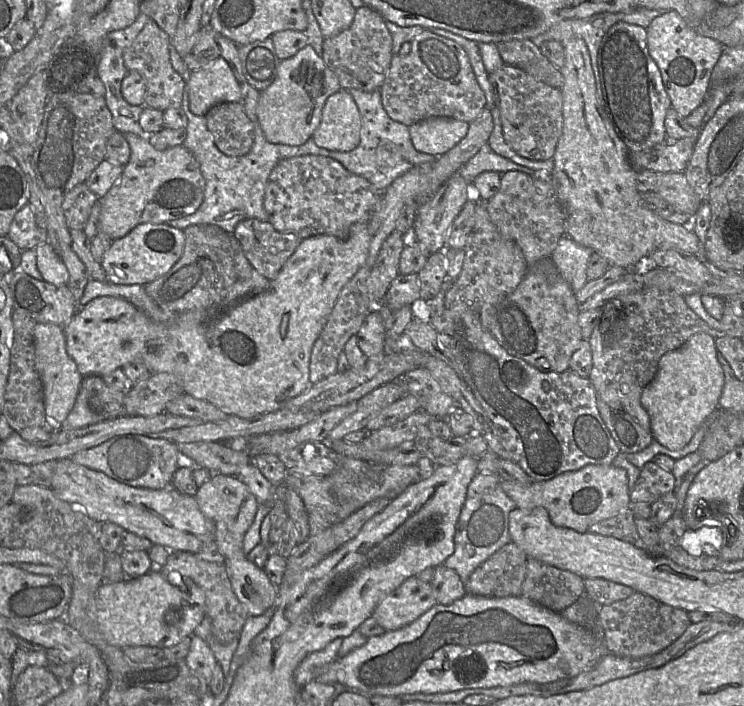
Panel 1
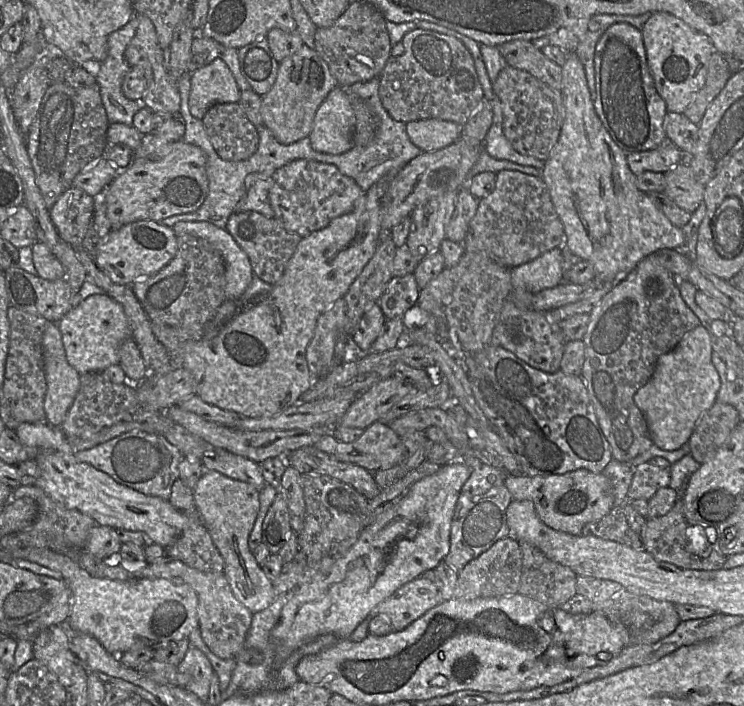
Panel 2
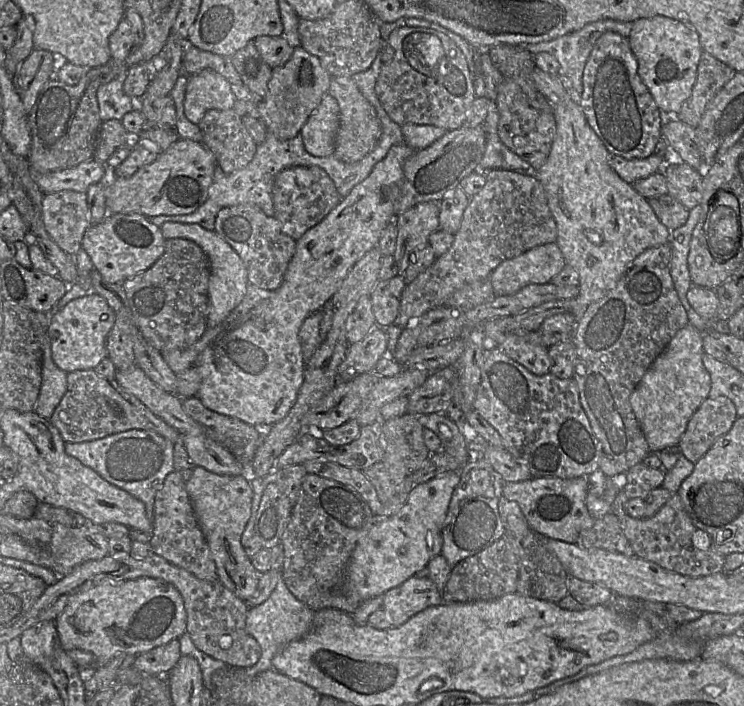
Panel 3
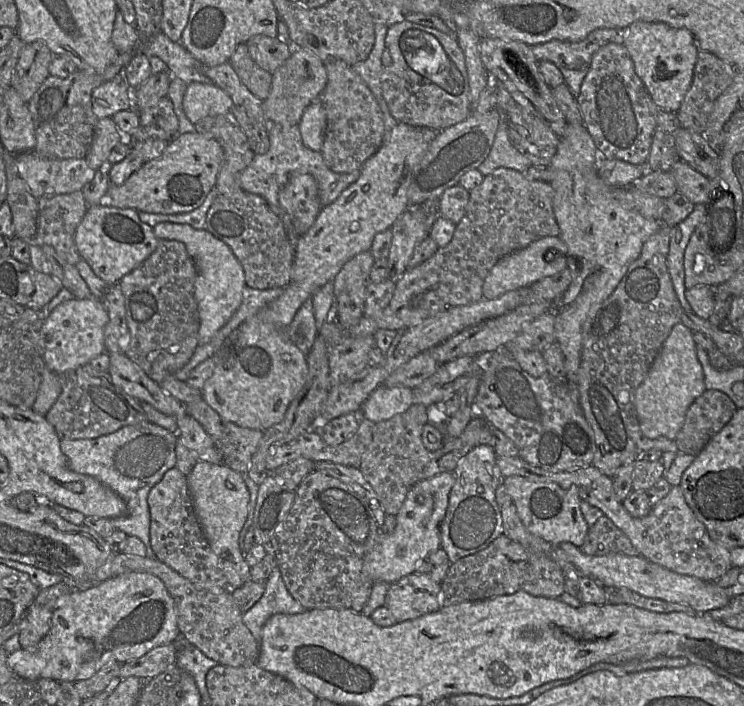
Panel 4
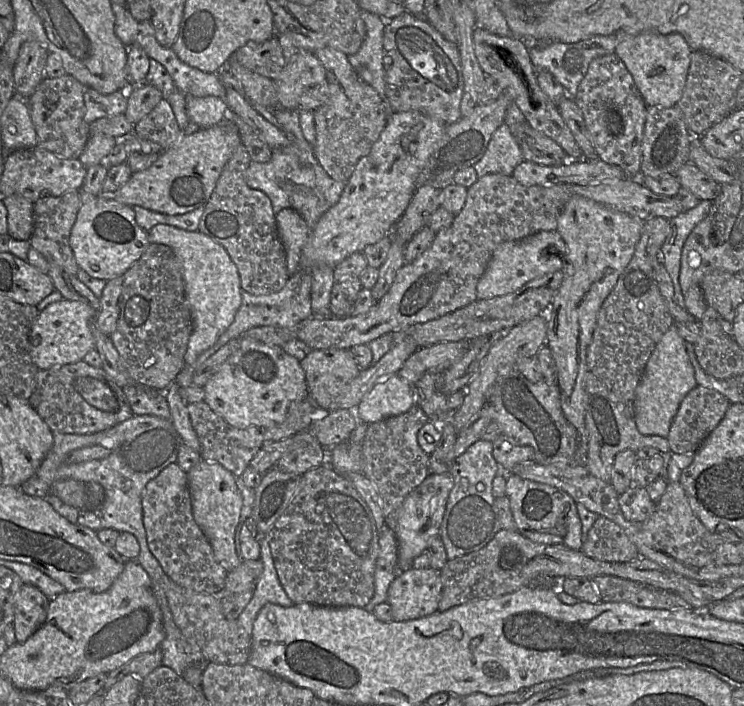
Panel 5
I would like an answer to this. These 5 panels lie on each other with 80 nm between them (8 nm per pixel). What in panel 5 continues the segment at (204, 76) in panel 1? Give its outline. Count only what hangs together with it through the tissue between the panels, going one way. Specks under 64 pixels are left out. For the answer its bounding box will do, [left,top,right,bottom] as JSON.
[186,95,231,127]

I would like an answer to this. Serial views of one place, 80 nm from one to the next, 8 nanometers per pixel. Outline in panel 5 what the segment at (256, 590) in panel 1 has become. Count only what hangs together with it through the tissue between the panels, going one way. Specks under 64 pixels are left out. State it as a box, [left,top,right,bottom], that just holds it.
[187,460,243,572]

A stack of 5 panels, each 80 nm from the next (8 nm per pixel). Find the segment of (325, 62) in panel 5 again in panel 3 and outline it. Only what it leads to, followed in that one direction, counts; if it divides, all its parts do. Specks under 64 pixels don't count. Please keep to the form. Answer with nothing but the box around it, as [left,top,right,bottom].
[328,76,382,164]

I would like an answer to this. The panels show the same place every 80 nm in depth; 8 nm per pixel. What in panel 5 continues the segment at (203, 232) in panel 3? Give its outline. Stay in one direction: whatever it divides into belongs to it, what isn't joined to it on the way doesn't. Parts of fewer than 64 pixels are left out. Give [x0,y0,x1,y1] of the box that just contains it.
[148,224,242,366]

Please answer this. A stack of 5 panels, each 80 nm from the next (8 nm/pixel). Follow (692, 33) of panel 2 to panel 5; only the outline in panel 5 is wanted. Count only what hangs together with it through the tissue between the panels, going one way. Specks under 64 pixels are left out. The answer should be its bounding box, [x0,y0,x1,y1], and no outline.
[614,32,690,108]

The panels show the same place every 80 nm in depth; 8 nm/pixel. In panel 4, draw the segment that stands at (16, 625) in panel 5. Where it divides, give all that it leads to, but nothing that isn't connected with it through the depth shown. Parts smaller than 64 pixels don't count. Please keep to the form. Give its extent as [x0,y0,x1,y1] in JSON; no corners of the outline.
[19,601,52,649]

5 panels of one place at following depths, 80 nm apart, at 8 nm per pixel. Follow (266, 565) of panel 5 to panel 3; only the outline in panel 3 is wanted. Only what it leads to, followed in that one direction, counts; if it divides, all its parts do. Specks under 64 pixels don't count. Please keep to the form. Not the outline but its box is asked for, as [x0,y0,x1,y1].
[245,577,315,675]

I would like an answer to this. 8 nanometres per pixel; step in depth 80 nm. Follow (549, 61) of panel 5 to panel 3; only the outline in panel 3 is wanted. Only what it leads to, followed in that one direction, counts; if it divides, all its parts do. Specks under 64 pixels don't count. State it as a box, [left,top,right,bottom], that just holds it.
[518,19,633,102]

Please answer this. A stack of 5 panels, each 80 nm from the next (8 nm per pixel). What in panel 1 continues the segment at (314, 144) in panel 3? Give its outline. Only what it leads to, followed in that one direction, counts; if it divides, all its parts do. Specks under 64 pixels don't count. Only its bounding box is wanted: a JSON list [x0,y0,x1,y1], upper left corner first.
[311,89,360,152]

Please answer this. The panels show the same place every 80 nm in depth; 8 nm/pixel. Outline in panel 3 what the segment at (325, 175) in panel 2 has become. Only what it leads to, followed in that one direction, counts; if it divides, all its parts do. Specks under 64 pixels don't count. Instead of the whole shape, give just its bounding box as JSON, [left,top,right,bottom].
[272,166,342,240]

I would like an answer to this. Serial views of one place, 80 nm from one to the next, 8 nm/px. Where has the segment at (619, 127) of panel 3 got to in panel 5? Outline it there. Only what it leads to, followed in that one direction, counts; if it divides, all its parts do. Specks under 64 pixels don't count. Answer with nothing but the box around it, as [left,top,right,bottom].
[573,53,647,178]

